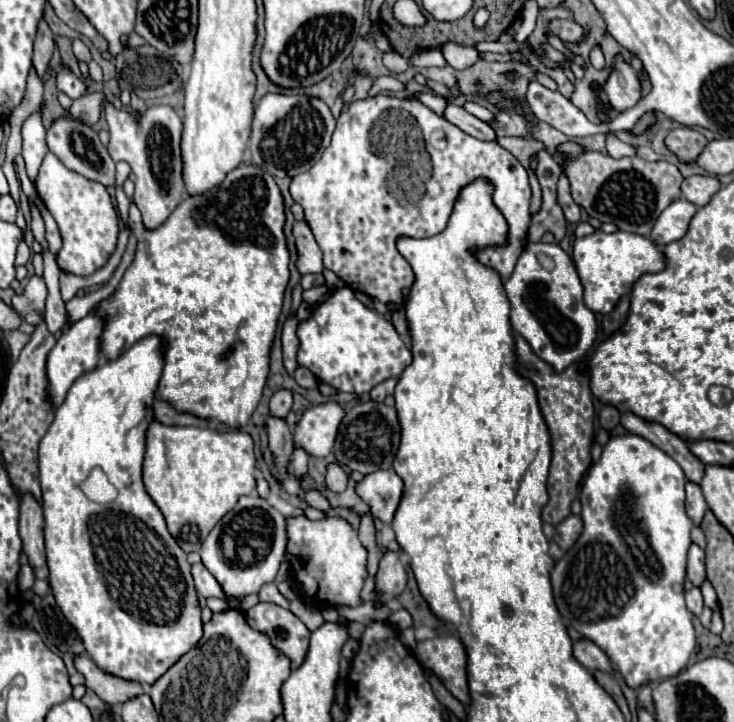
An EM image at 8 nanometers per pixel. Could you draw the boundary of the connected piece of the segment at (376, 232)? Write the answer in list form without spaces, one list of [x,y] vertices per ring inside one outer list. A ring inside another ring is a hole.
[[[378,94],[374,98],[354,100],[338,116],[338,126],[332,134],[330,146],[324,150],[320,160],[308,170],[292,178],[290,194],[304,208],[304,218],[324,254],[324,266],[340,276],[346,286],[356,292],[364,292],[380,302],[404,302],[406,288],[412,286],[414,274],[408,262],[396,250],[398,236],[426,238],[442,232],[450,218],[452,206],[462,186],[470,184],[474,178],[488,178],[494,184],[494,204],[506,216],[510,226],[510,242],[504,248],[486,248],[478,252],[482,264],[500,272],[506,280],[516,260],[522,254],[526,244],[526,232],[530,224],[530,184],[528,172],[524,166],[498,142],[476,140],[470,134],[464,134],[460,128],[446,122],[442,116],[426,108],[416,100],[400,100],[394,96]],[[442,130],[446,138],[444,148],[436,148],[432,142],[434,132]]]

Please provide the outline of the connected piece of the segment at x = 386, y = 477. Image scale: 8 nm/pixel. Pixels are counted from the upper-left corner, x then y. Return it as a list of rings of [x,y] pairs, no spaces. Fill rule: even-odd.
[[[376,470],[366,474],[356,482],[356,494],[368,504],[370,512],[380,518],[384,524],[390,524],[394,512],[402,498],[404,482],[394,470]]]

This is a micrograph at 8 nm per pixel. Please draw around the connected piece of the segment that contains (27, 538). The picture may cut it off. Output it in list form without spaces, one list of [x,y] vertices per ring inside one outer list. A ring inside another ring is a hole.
[[[24,494],[20,498],[20,538],[22,548],[28,556],[30,566],[34,568],[36,578],[48,578],[46,566],[46,550],[44,550],[44,518],[42,506],[32,498],[32,494]]]

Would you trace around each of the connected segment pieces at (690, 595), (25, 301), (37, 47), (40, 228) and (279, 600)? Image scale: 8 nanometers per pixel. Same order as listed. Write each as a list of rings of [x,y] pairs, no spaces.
[[[692,588],[686,592],[686,608],[694,614],[694,616],[700,616],[702,614],[702,608],[704,608],[704,602],[702,602],[702,594],[698,588]]]
[[[32,276],[30,284],[26,286],[24,294],[14,296],[12,306],[16,312],[20,312],[30,324],[38,324],[40,318],[44,316],[44,302],[46,302],[48,290],[42,280],[42,276]]]
[[[42,18],[38,22],[38,30],[36,30],[36,38],[34,38],[34,68],[38,70],[40,76],[46,72],[46,66],[50,62],[54,48],[56,48],[54,34],[52,34],[48,22]]]
[[[30,206],[32,208],[32,224],[30,224],[30,228],[32,228],[32,234],[34,234],[34,238],[42,244],[42,246],[46,246],[46,240],[44,240],[44,222],[42,222],[42,216],[40,216],[40,212],[34,208],[34,206]]]
[[[274,582],[272,584],[264,584],[260,588],[260,592],[258,592],[258,598],[260,598],[260,602],[274,602],[274,604],[278,604],[282,608],[288,608],[288,600],[278,592]]]

